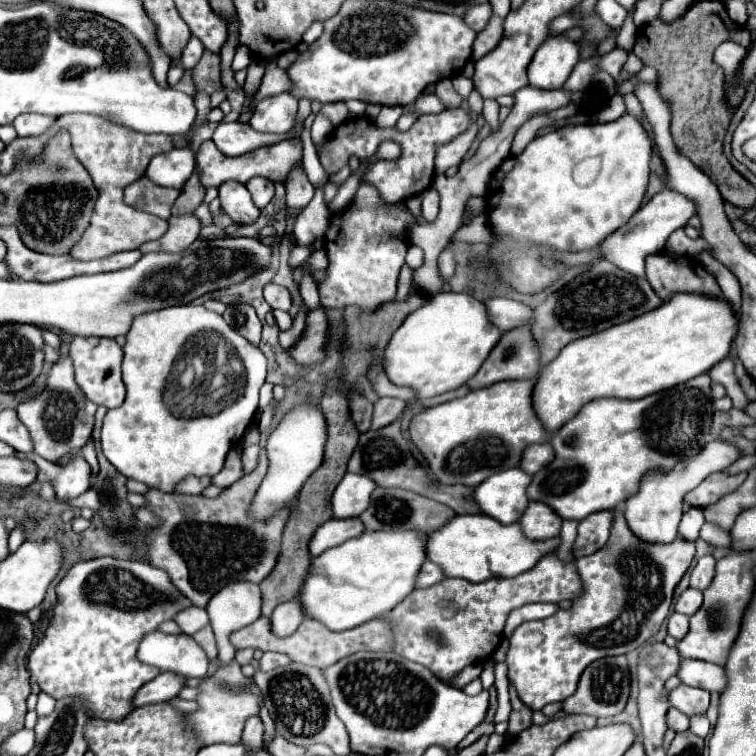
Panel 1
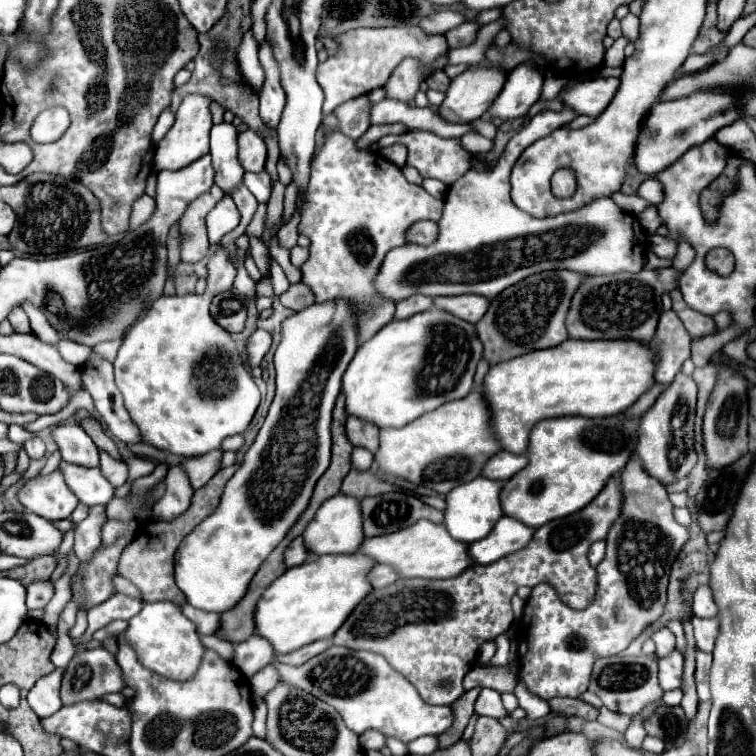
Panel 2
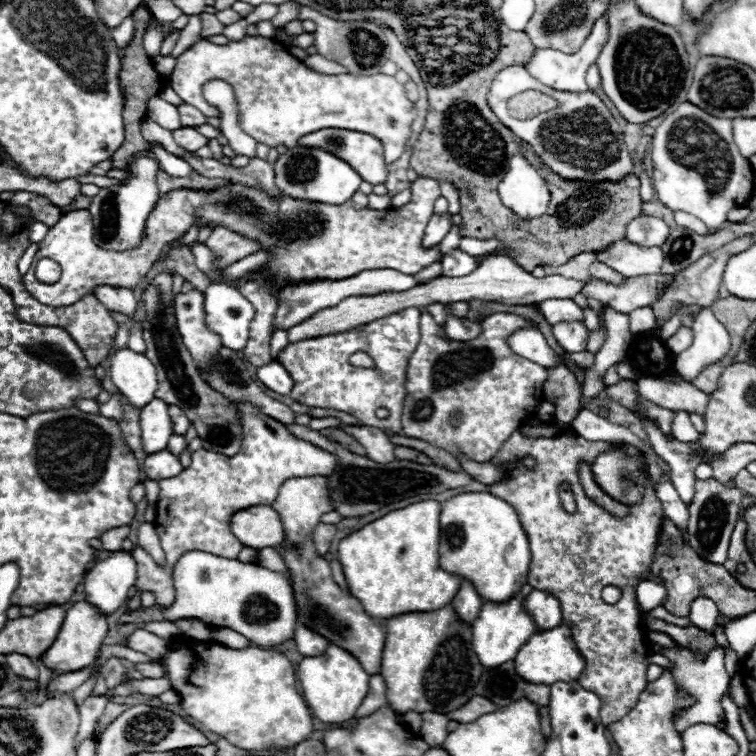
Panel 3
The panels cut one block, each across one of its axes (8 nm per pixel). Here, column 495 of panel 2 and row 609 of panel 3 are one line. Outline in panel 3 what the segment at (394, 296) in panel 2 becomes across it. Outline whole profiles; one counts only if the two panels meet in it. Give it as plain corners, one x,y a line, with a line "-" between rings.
192,550
180,556
172,578
176,600
170,608
164,608
164,618
170,622
198,618
216,628
230,628
256,646
278,646
294,636
298,616
296,600
290,582
278,572

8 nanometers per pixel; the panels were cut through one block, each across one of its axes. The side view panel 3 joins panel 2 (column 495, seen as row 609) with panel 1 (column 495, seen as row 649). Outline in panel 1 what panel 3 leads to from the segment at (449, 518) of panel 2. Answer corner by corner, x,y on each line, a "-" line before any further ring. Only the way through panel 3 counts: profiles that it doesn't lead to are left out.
510,468
508,472
490,476
484,484
474,488
474,498
480,512
492,516
500,524
514,524
528,506
526,486
530,480
532,476
520,468

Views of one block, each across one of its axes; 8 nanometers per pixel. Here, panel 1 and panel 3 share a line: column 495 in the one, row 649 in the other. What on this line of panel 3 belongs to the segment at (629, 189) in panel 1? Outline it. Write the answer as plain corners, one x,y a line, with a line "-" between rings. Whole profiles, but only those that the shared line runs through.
178,638
174,640
172,652
164,656
164,660
166,660
164,676
170,680
172,688
180,694
186,714
198,720
200,724
204,724
208,730
230,740
232,744
248,750
270,748
270,746
290,748
310,736
312,718
304,698
296,692
294,668
284,654
272,650
260,650
260,648
232,650
220,644

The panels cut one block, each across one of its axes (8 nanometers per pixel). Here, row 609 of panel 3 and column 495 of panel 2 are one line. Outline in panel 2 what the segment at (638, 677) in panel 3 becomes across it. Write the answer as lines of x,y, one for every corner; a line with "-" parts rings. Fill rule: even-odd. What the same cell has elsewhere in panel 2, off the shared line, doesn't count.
612,476
608,484
602,488
602,492
582,510
570,514
568,518
560,518
554,522
548,522
534,530
532,540
522,548
516,550
494,564
486,566
470,566
460,576
446,578
446,580
398,580
396,584
390,584
388,588
376,588
372,590
348,616
348,620
338,628
338,632
332,638
334,646
346,646
352,650
368,650
384,656
396,672
400,672
408,682
412,682
428,704
452,704
462,692
462,678
468,670
472,670
472,664
478,656
478,648
486,640
494,640
498,634
506,632
512,626
514,614
510,606
510,598
520,586
536,586
540,582
550,582
560,598
572,606
572,608
586,608
590,600
594,598
596,590
596,570
590,570
588,564
588,548
596,540
606,540
608,528
616,522
616,516
620,514
620,504
624,504
624,496
620,496
620,476
-
438,680
450,680
450,686
444,688
438,694

